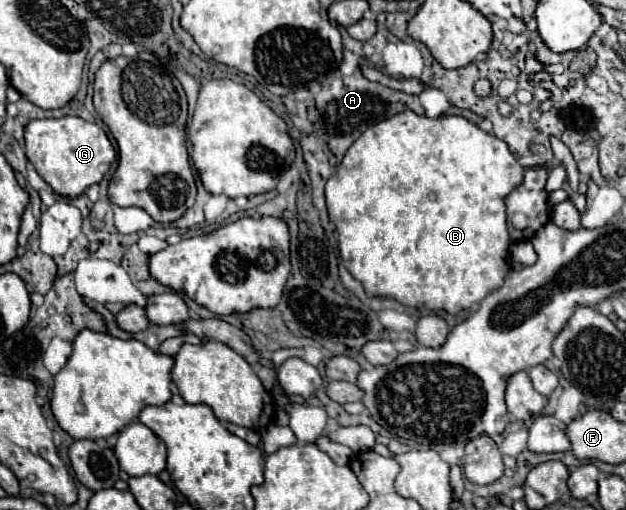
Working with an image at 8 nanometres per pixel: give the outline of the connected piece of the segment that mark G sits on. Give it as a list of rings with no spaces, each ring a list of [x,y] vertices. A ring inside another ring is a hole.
[[[78,116],[30,120],[24,128],[24,140],[26,158],[32,162],[36,172],[54,192],[70,198],[80,196],[90,184],[98,184],[116,158],[106,132],[98,124],[86,122]]]

